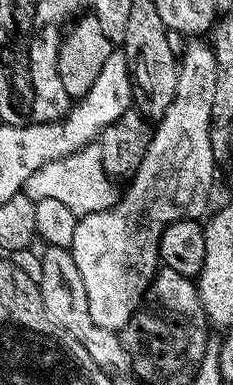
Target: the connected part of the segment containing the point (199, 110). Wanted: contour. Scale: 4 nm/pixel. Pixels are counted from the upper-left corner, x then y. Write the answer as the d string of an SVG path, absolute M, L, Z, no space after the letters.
M189 41L184 44L184 51L179 55L175 97L165 110L165 116L156 120L149 136L147 153L137 172L128 180L129 188L126 191L124 188L117 204L111 209L82 215L75 225L75 237L71 240L69 252L75 257L75 266L83 277L83 289L87 289L87 299L93 299L93 291L105 291L105 312L110 316L114 312L117 314L117 311L128 316L134 309L142 306L149 288L153 285L153 277L159 270L159 241L163 229L167 229L167 225L175 221L200 220L210 210L209 194L213 191L215 164L211 153L209 126L215 90L216 57L212 46L208 42L201 42L205 41Z

